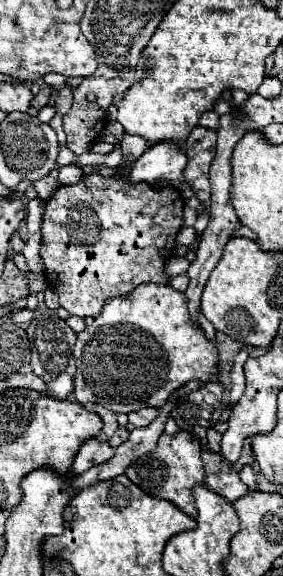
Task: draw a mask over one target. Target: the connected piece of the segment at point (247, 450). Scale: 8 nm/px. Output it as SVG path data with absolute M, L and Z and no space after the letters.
M247 439L245 441L245 445L243 445L243 451L241 451L241 457L239 457L239 461L233 465L233 469L239 473L245 465L255 465L255 459L253 459L253 451L251 451L251 439Z

